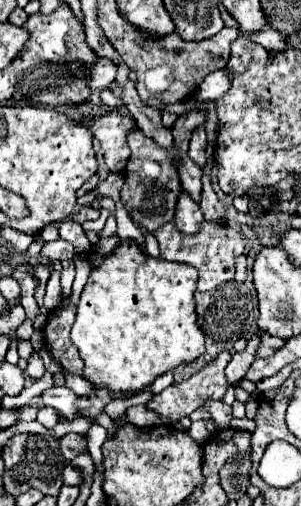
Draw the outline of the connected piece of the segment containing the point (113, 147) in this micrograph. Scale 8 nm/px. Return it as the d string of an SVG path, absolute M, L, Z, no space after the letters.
M110 111L104 117L98 119L86 119L80 121L82 125L88 125L94 137L100 141L100 147L104 151L104 161L110 171L124 171L128 163L128 133L138 131L134 119L130 115L122 115L118 111Z

